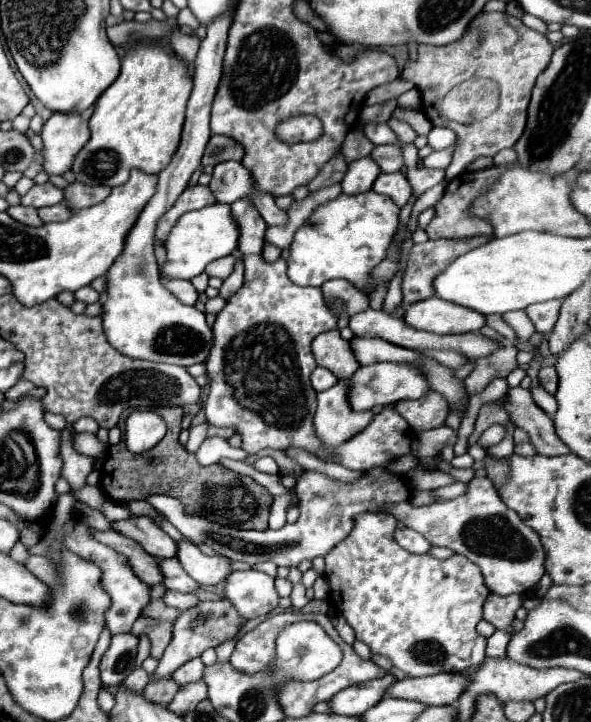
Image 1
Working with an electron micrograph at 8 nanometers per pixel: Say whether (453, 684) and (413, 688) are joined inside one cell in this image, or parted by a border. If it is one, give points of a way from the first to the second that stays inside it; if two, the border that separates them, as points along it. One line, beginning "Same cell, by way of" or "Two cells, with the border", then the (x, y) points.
Same cell, by way of (433, 689)

